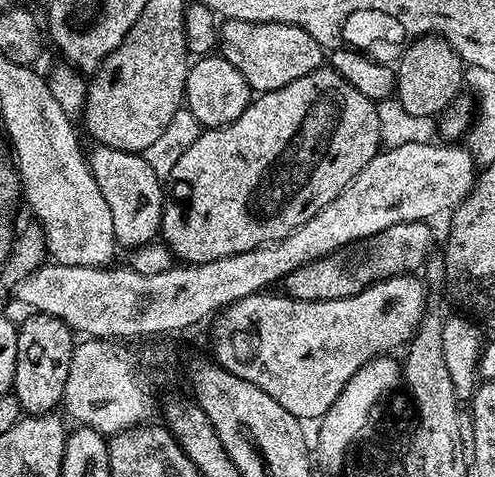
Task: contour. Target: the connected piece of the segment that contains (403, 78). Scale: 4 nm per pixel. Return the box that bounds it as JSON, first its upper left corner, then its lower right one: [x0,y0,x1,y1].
[394,35,464,118]

